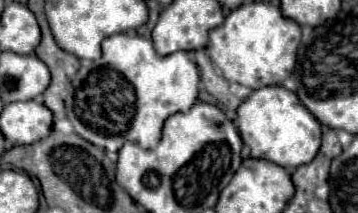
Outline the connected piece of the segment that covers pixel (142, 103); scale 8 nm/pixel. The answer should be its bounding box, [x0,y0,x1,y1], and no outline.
[73,32,199,152]

